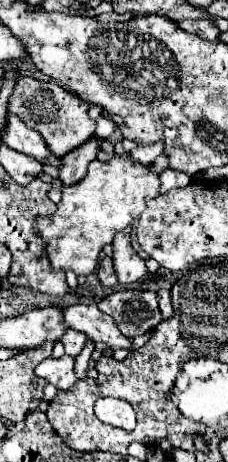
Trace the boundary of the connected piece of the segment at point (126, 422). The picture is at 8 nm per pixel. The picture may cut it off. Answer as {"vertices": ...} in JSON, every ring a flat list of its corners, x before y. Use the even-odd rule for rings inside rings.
{"vertices":[[112,397,99,398,94,405,94,411,99,419,114,427,120,429,136,427,136,413,132,405,128,405,124,400]]}

